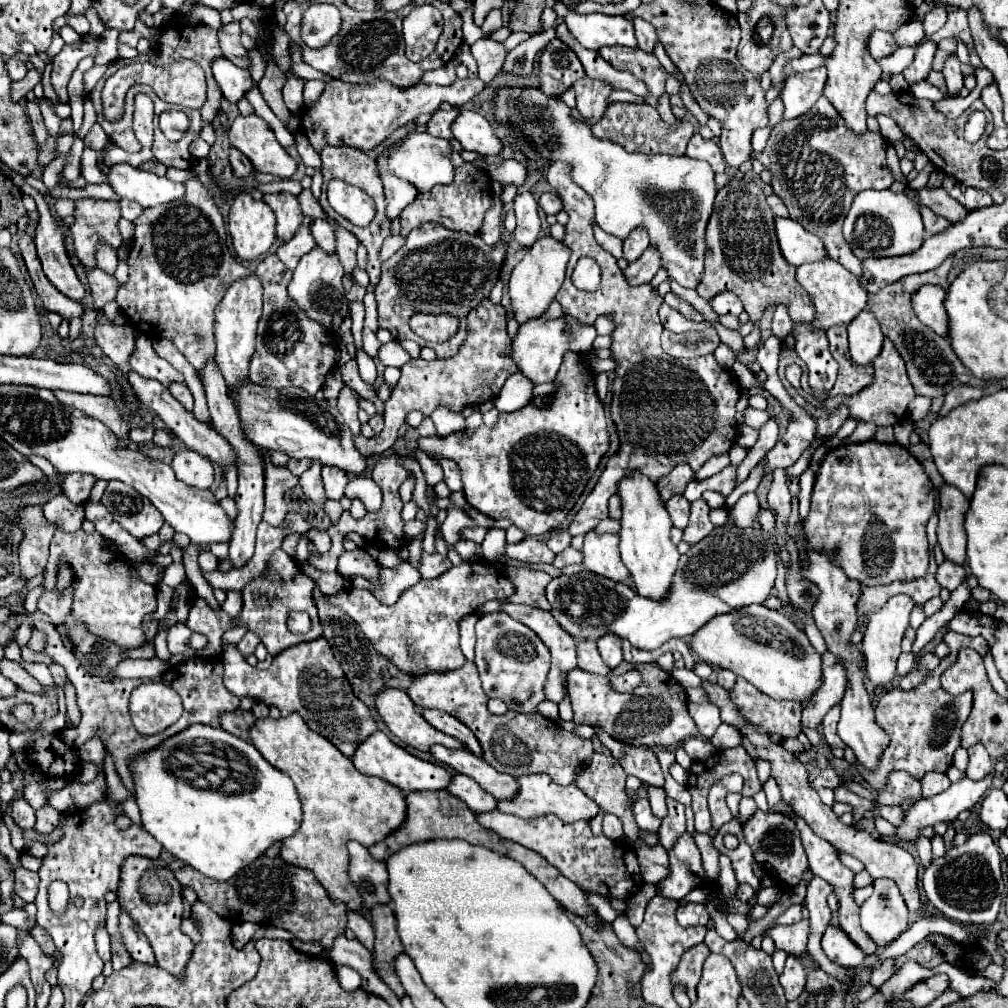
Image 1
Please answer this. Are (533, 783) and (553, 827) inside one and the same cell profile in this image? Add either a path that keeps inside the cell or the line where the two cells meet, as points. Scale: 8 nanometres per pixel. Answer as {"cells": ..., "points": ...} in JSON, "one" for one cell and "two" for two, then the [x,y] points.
{"cells":"two","points":[[497,809],[500,812],[513,814],[526,820],[554,815],[566,824],[579,821],[589,822]]}

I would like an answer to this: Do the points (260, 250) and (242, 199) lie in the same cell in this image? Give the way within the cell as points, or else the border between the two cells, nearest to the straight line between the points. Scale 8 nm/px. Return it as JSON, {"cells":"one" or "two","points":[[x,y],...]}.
{"cells":"one","points":[[246,201]]}

